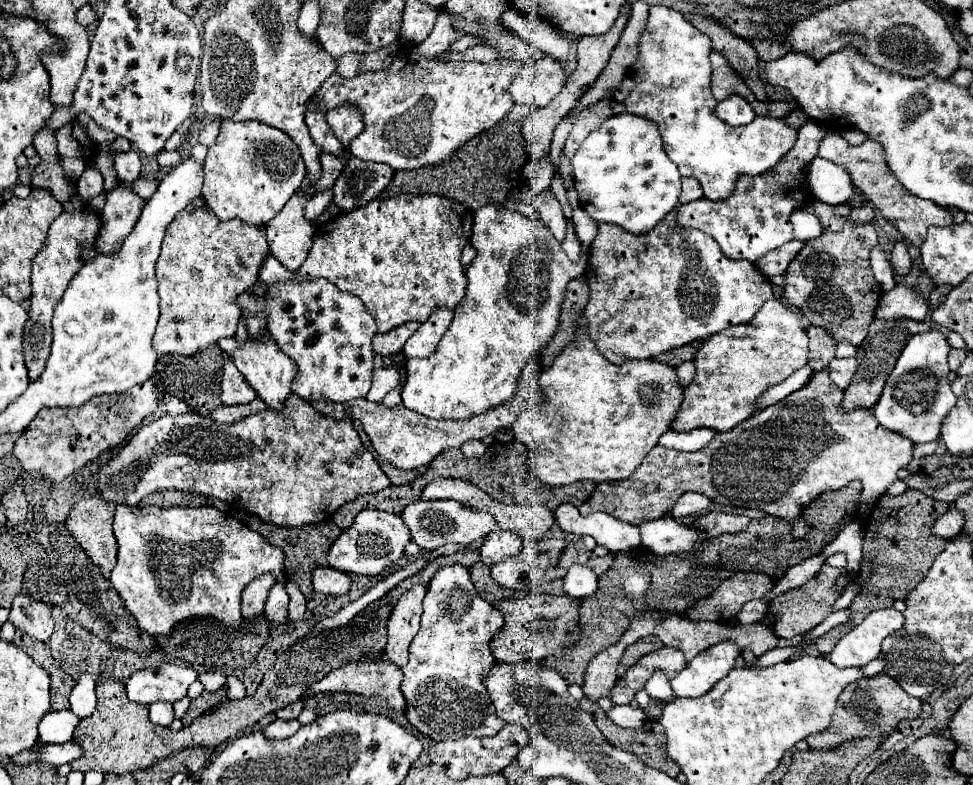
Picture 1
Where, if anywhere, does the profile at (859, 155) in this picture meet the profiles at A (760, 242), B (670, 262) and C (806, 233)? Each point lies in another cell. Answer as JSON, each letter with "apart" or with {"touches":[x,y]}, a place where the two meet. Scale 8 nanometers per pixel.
{"A":{"touches":[820,141]},"B":"apart","C":"apart"}

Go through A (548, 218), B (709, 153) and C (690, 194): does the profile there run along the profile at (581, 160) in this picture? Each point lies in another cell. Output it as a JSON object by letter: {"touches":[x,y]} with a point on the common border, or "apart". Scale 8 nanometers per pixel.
{"A":"apart","B":{"touches":[661,139]},"C":{"touches":[680,190]}}

